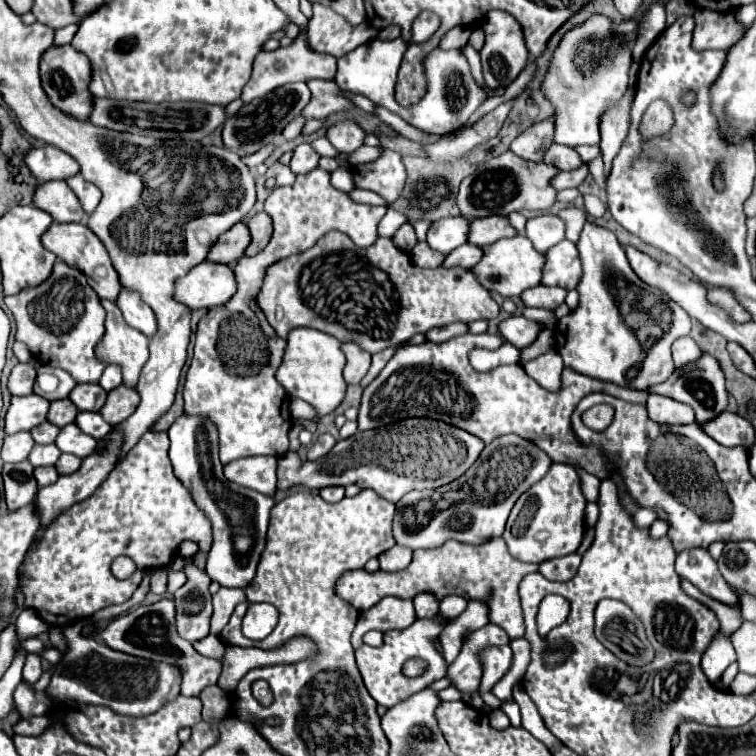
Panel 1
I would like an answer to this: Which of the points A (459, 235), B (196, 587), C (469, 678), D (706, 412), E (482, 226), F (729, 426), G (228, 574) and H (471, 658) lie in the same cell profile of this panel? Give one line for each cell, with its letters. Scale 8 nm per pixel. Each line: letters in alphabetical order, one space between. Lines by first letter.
A
B
C H
D
E
F
G

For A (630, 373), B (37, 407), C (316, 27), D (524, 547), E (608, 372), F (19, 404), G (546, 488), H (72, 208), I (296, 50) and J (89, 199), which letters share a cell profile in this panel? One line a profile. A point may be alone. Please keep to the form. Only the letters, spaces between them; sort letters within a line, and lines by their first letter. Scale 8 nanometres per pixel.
A E
B F
C
D G
H
I
J

